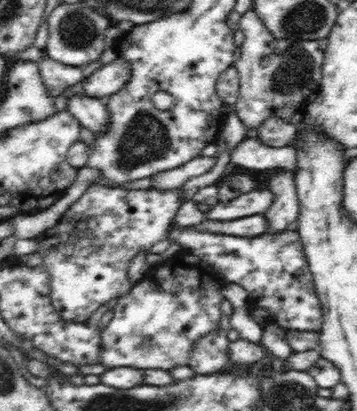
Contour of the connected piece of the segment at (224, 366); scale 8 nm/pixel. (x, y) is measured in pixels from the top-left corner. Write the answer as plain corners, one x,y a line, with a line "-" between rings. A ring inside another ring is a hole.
220,328
202,337
191,351
187,362
195,374
225,372
231,368
228,333

